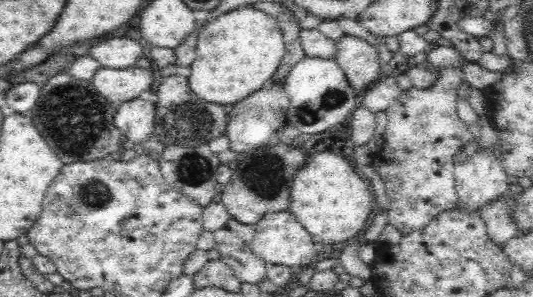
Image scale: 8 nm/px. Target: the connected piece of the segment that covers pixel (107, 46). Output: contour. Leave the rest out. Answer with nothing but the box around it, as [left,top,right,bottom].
[90,37,146,69]

